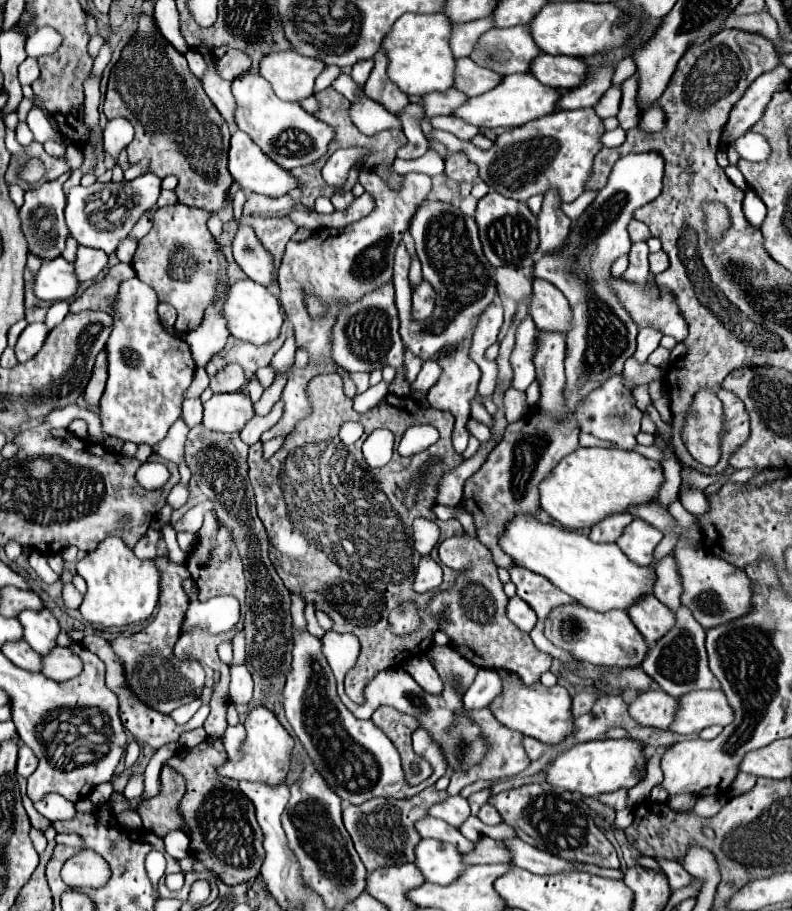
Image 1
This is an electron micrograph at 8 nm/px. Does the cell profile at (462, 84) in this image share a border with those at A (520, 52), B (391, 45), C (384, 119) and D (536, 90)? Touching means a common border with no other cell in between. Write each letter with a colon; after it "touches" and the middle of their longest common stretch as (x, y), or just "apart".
A: touches (485, 66)
B: touches (453, 72)
C: apart
D: touches (487, 90)

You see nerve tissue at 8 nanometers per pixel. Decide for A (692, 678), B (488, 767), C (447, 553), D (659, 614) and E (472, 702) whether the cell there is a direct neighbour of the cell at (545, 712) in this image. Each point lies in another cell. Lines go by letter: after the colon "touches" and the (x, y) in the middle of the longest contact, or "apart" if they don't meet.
A: apart
B: touches (504, 724)
C: touches (517, 675)
D: apart
E: touches (499, 690)

